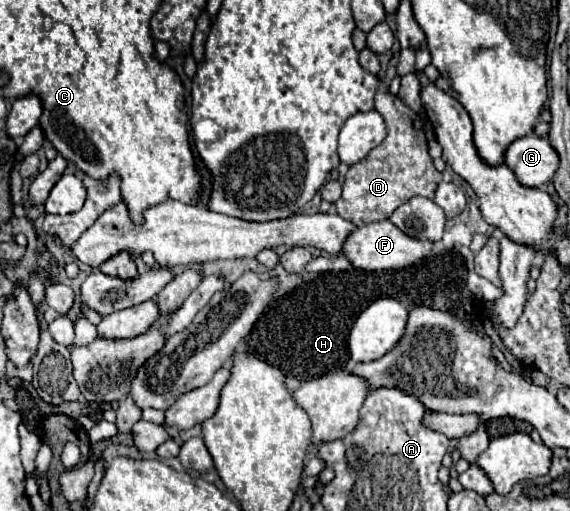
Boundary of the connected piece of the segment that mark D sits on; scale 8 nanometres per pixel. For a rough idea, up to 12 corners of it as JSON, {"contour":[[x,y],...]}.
{"contour":[[388,91],[374,97],[386,139],[350,167],[336,209],[354,225],[434,199],[424,121]]}

